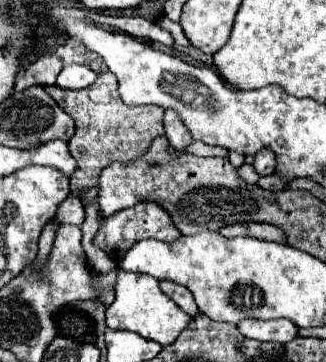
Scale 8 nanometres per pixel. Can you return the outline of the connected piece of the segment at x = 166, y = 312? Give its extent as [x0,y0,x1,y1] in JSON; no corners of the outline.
[106,266,190,346]

